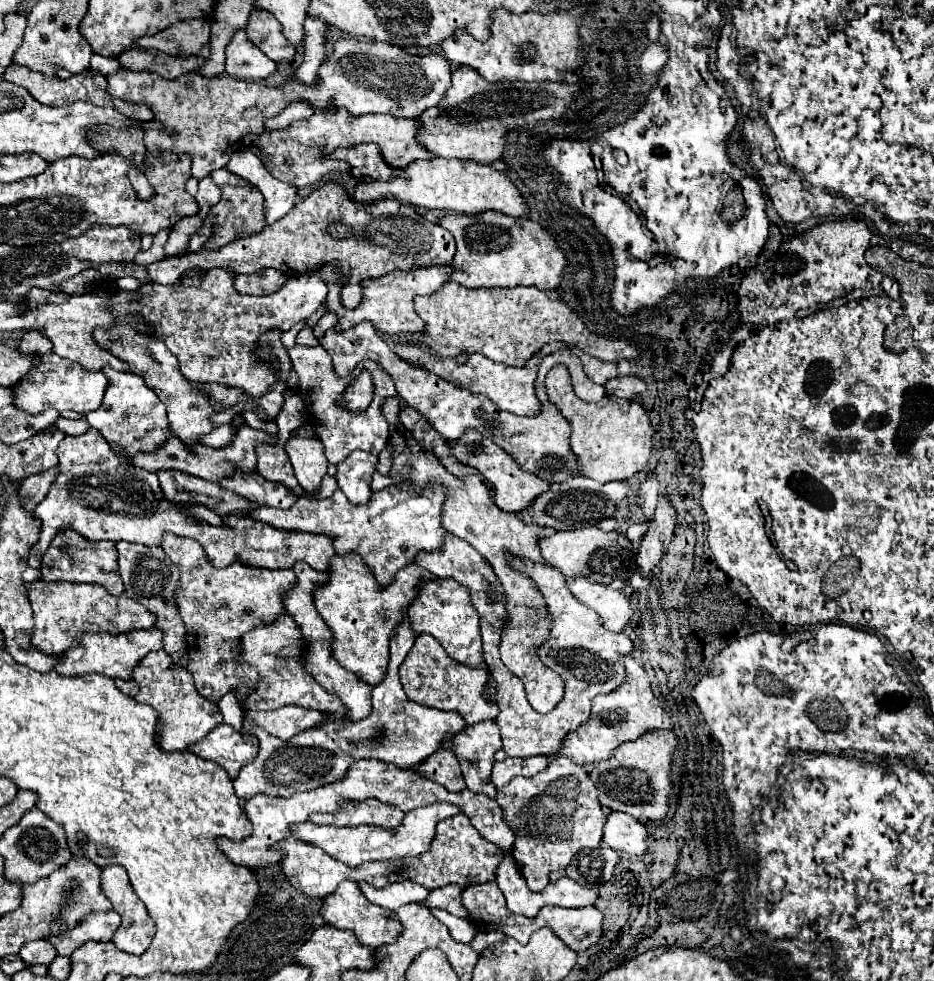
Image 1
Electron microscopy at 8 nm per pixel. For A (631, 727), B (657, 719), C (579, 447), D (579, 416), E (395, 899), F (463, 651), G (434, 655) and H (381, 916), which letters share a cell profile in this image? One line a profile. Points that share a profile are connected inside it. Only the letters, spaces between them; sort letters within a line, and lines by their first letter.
A B
C D
E
F
G
H

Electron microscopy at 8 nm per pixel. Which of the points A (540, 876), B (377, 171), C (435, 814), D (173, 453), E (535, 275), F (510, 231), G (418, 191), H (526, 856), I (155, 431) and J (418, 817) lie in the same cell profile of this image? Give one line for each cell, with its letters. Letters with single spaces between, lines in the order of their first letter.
A H
B
C J
D
E F
G
I

